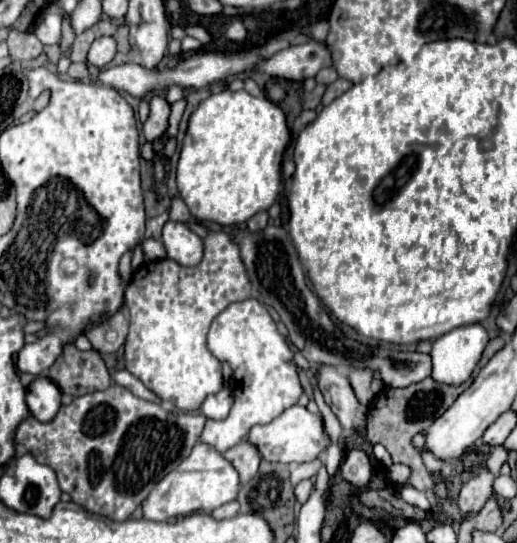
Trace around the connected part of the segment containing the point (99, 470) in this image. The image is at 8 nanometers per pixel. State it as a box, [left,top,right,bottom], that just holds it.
[16,385,204,521]

